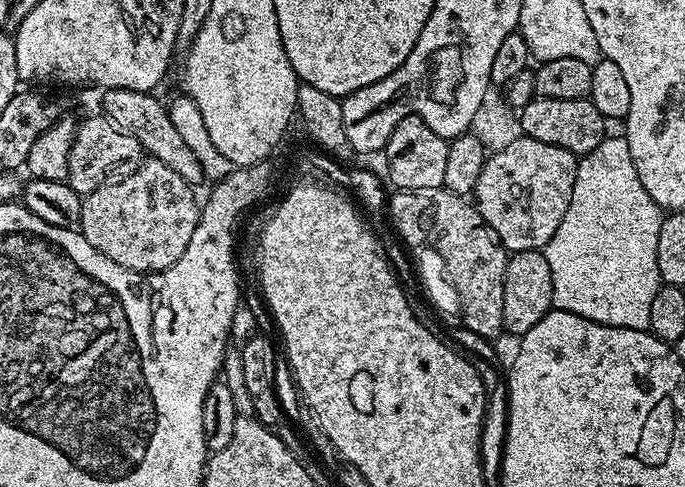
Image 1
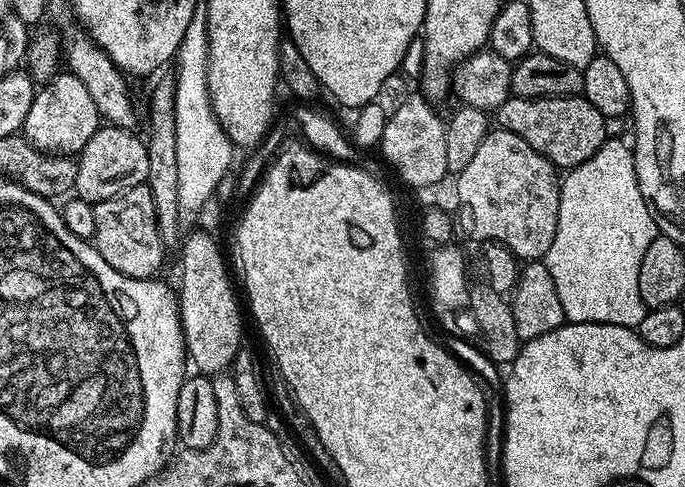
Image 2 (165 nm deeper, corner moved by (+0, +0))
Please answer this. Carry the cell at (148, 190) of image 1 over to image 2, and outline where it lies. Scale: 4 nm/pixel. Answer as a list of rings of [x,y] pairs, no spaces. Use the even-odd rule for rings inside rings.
[[[139,184],[114,198],[98,202],[92,205],[92,209],[92,240],[98,254],[102,254],[102,258],[106,258],[106,262],[110,262],[110,266],[114,266],[114,270],[118,270],[124,276],[139,280],[153,279],[159,273],[156,271],[164,264],[166,245],[159,236],[154,198],[151,197],[151,190],[147,184]]]

